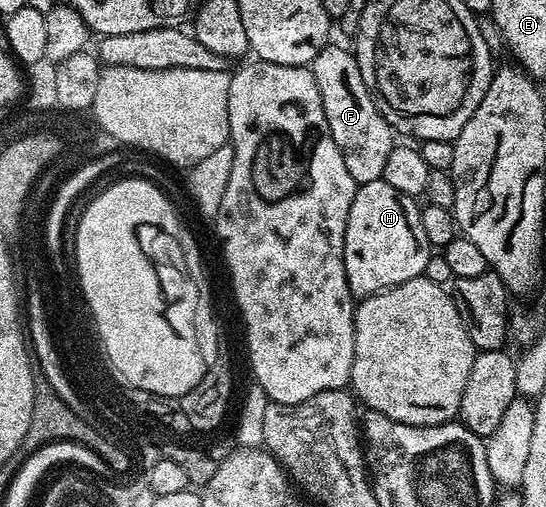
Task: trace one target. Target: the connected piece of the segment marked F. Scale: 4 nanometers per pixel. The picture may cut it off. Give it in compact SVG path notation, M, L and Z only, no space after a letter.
M328 44L320 52L316 52L309 65L312 76L316 76L316 88L320 88L320 104L324 104L324 116L328 120L328 128L332 128L330 134L336 134L334 142L340 142L344 146L346 150L344 158L348 158L348 162L372 162L372 168L384 168L384 163L388 160L388 152L392 152L396 144L396 131L378 111L373 96L368 92L364 84L364 76L360 76L360 64L353 49L346 47L345 50L342 46L334 45Z

